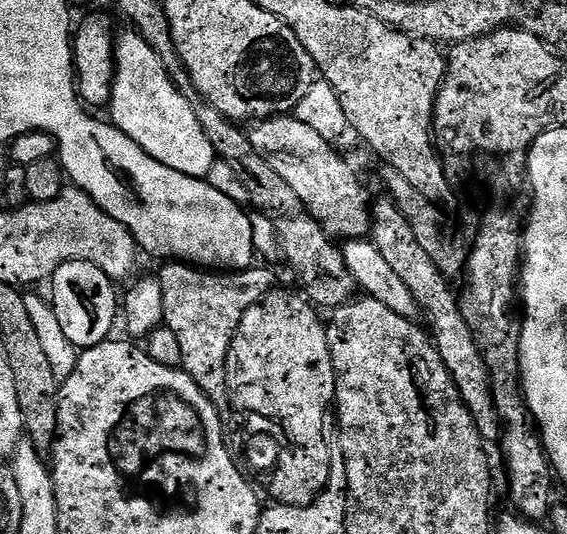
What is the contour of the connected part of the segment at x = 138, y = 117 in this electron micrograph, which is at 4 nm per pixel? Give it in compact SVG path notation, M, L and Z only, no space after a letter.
M135 30L128 31L115 42L110 121L156 161L188 177L206 179L217 155L195 118L195 106L174 86L154 48Z

